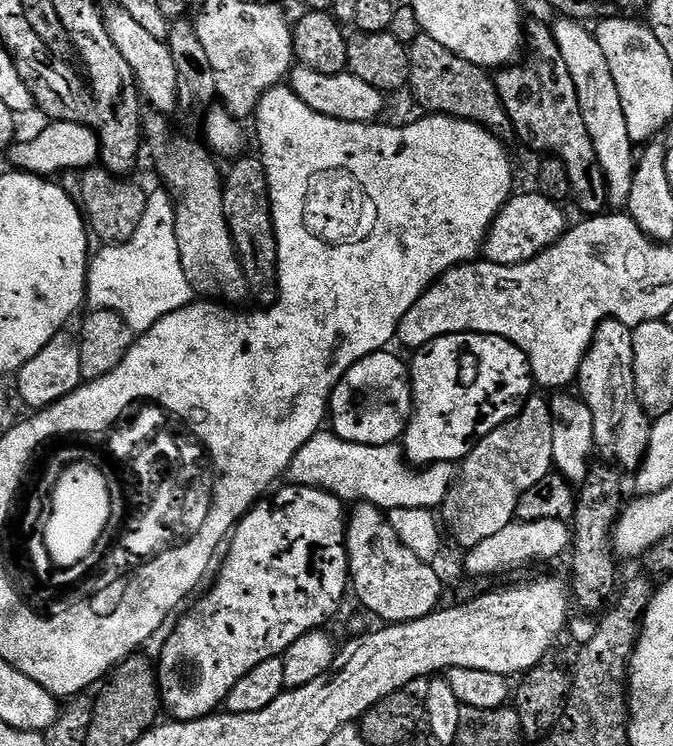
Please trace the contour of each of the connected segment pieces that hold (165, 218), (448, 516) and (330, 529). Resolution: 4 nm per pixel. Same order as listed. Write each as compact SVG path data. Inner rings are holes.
M167 191L152 192L138 230L124 244L101 247L88 265L86 304L89 309L117 312L133 334L149 332L166 314L193 303L194 293L182 270L176 233L176 205Z
M533 394L528 397L518 415L495 428L490 434L486 434L486 438L477 440L470 454L459 461L456 479L453 480L452 488L442 505L442 524L447 535L449 532L461 544L461 549L467 550L478 546L478 542L486 542L486 538L498 534L498 530L506 530L506 526L516 520L518 498L522 498L522 494L526 494L530 486L542 482L542 478L546 478L546 474L553 471L553 458L552 405L539 394Z
M292 484L287 487L282 489L277 496L269 495L267 498L261 499L240 519L230 537L230 543L227 545L227 548L229 547L228 557L225 558L224 565L220 568L220 577L217 578L216 585L176 625L174 625L175 623L171 625L172 633L165 638L164 645L160 648L160 660L155 661L155 666L160 687L160 703L163 711L172 715L169 717L173 721L200 720L204 716L213 715L227 701L230 690L234 690L238 678L246 678L246 674L250 674L250 670L254 670L254 666L258 666L258 662L266 662L275 656L283 657L286 649L295 640L302 638L302 634L323 629L324 623L339 610L340 603L344 600L344 591L346 593L349 591L345 501L330 492L323 492L320 488L311 488L301 484Z

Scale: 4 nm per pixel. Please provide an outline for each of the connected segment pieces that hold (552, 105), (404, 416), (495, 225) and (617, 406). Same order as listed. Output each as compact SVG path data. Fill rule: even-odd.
M536 20L527 25L526 56L527 52L532 60L505 66L494 76L502 106L516 128L515 139L521 140L520 144L529 149L539 149L540 144L545 144L549 148L547 151L566 168L571 199L576 200L577 206L584 211L583 215L588 218L601 215L609 207L606 178L602 174L598 154L594 154L594 142L590 142L590 130L586 130L586 121L578 106L574 78L570 78L570 70L566 70L566 62L562 62L556 39L547 23L544 25Z
M392 350L375 352L362 358L336 384L330 401L330 428L346 442L358 442L370 446L397 443L404 435L412 419L414 405L412 403L412 377L407 363L404 364L392 353Z
M530 192L523 194L522 197L513 195L504 204L503 210L497 214L492 223L492 227L488 229L488 237L484 239L484 247L482 256L487 263L501 264L502 266L514 266L515 264L525 264L530 262L538 254L542 254L550 246L554 246L560 241L561 236L566 231L566 223L564 224L563 207L559 203L551 201L550 198L544 197L538 192Z
M604 320L596 327L596 333L592 339L592 345L584 355L582 366L576 379L581 400L590 408L590 418L594 418L594 442L596 452L604 455L603 458L609 465L632 472L643 465L648 456L648 447L652 441L652 420L650 414L640 404L640 395L636 392L634 382L634 338L632 329L627 328L617 320Z

